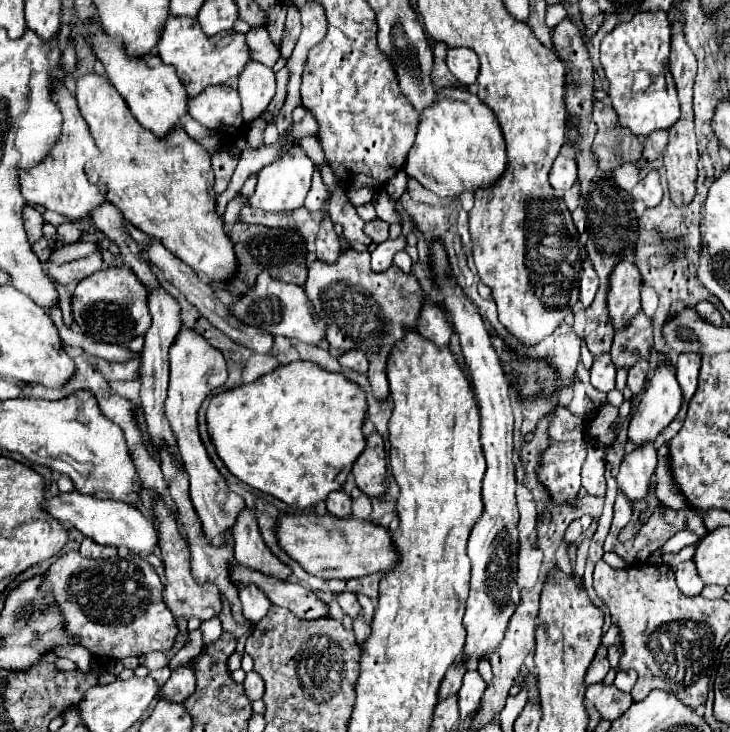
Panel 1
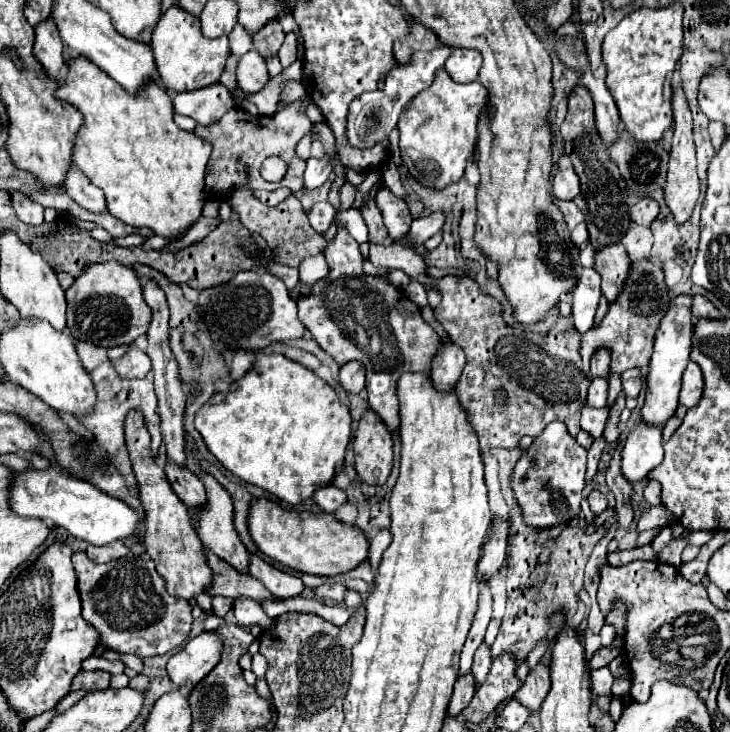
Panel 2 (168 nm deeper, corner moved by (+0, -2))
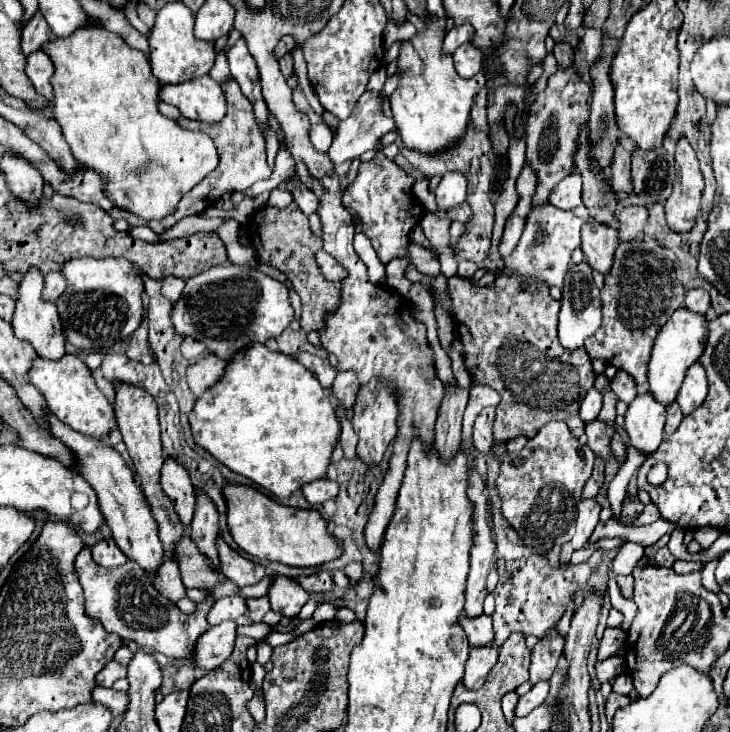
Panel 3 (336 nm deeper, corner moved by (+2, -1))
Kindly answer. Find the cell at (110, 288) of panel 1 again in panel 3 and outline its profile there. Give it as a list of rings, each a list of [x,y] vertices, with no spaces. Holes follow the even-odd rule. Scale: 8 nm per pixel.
[[[89,259],[67,261],[61,273],[67,279],[65,293],[57,299],[59,317],[67,341],[77,349],[107,351],[115,343],[133,335],[143,319],[143,279],[127,259]]]

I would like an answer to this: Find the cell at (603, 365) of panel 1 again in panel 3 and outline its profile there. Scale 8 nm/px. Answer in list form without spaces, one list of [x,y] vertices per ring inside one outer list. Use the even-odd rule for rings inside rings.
[[[595,387],[589,389],[589,393],[585,395],[585,399],[583,399],[581,407],[579,407],[579,417],[581,417],[585,423],[591,423],[593,419],[597,419],[599,411],[601,411],[601,401],[603,401],[601,393],[595,391]]]

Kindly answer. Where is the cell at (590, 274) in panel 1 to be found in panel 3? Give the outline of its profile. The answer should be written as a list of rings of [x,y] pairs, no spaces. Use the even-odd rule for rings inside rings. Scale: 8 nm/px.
[[[587,261],[575,265],[573,269],[567,271],[565,275],[565,285],[563,285],[563,303],[559,311],[559,341],[567,351],[575,351],[583,347],[585,339],[589,339],[597,329],[601,327],[601,297],[599,289],[593,283],[591,277],[591,267]]]

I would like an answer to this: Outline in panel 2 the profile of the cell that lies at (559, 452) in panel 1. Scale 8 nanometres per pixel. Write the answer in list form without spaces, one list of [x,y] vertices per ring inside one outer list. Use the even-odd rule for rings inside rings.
[[[551,422],[535,442],[523,452],[515,466],[511,486],[519,506],[523,508],[525,522],[533,528],[551,528],[559,522],[569,522],[581,510],[585,486],[587,450],[567,432],[563,422]]]

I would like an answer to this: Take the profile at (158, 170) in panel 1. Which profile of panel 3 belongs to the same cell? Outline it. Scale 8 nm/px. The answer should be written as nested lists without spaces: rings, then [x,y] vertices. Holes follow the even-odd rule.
[[[89,19],[87,21],[89,25],[85,27],[79,27],[73,35],[65,37],[65,39],[55,39],[55,41],[47,41],[43,43],[43,51],[51,57],[53,65],[55,65],[55,73],[51,77],[51,85],[53,85],[53,91],[55,91],[55,119],[57,123],[61,125],[63,129],[63,137],[67,139],[71,151],[73,151],[73,157],[83,165],[83,167],[89,167],[89,169],[95,169],[97,173],[101,173],[105,179],[107,179],[107,195],[109,199],[123,211],[131,211],[143,219],[163,219],[167,215],[171,215],[179,203],[179,199],[191,191],[207,173],[211,173],[217,163],[219,163],[219,157],[217,157],[217,149],[211,141],[211,137],[207,133],[197,133],[197,131],[187,131],[183,127],[179,127],[173,119],[167,119],[163,117],[159,111],[157,111],[157,103],[159,103],[159,83],[157,79],[153,77],[151,73],[151,63],[147,59],[145,53],[129,47],[125,43],[125,39],[117,33],[111,33],[103,27],[103,23],[99,19]]]

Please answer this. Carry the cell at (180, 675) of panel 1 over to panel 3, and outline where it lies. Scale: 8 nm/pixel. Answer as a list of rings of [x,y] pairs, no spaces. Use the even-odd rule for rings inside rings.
[[[225,621],[221,625],[209,627],[209,631],[203,633],[197,641],[193,661],[203,671],[211,671],[211,669],[219,667],[231,655],[233,645],[235,645],[235,635],[237,635],[235,621]]]

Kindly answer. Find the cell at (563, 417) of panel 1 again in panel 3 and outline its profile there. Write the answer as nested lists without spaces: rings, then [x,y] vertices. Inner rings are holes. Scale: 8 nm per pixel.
[[[487,271],[479,281],[477,279],[463,279],[463,277],[453,277],[449,279],[449,295],[453,299],[453,317],[455,317],[455,323],[457,323],[457,335],[459,335],[459,341],[465,349],[465,367],[469,371],[469,375],[479,381],[479,383],[485,383],[485,385],[491,385],[499,395],[501,395],[501,403],[497,405],[497,417],[495,417],[495,427],[493,427],[493,439],[495,441],[511,441],[513,437],[519,437],[519,435],[525,435],[525,437],[533,437],[537,435],[537,431],[549,423],[549,421],[565,421],[567,427],[571,429],[571,433],[575,437],[581,437],[583,435],[583,429],[585,429],[585,423],[579,419],[579,405],[581,405],[581,399],[587,395],[587,391],[593,387],[593,381],[595,381],[595,371],[591,367],[591,359],[587,355],[585,349],[577,349],[577,351],[565,351],[557,339],[557,315],[559,315],[559,301],[555,301],[551,295],[549,295],[549,287],[545,287],[545,283],[541,283],[539,279],[517,279],[517,277],[503,277],[499,273],[493,273],[493,271]]]

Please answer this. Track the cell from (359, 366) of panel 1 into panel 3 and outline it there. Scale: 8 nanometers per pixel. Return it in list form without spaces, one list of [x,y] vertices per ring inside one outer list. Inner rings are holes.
[[[345,371],[345,373],[337,373],[335,377],[335,383],[331,387],[331,393],[335,395],[335,399],[339,401],[339,405],[349,411],[355,403],[355,395],[359,391],[359,381],[357,377],[351,373],[351,371]]]

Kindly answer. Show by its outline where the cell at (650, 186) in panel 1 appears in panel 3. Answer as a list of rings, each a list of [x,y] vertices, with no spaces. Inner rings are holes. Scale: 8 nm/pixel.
[[[627,205],[623,207],[619,215],[619,241],[631,241],[635,239],[647,223],[647,209],[639,205]]]

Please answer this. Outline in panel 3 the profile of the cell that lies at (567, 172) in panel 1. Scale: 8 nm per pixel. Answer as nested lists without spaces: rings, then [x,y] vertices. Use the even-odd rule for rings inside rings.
[[[573,171],[569,177],[565,177],[561,183],[557,183],[549,201],[553,207],[565,209],[565,211],[581,205],[581,175],[577,171]]]

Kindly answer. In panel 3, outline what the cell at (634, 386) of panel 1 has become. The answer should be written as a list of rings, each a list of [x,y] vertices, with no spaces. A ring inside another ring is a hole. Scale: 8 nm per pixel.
[[[617,371],[617,375],[611,379],[611,391],[617,395],[619,401],[625,401],[625,403],[631,403],[637,397],[633,377],[625,371]]]

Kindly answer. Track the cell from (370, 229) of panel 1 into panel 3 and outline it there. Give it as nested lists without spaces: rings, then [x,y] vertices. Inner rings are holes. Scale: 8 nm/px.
[[[377,151],[371,161],[359,165],[355,181],[343,193],[343,205],[361,217],[363,235],[371,241],[383,263],[389,263],[395,257],[405,257],[409,233],[417,227],[425,213],[423,205],[411,195],[413,183],[415,179],[409,173],[405,173],[393,159],[385,157],[383,151]]]

